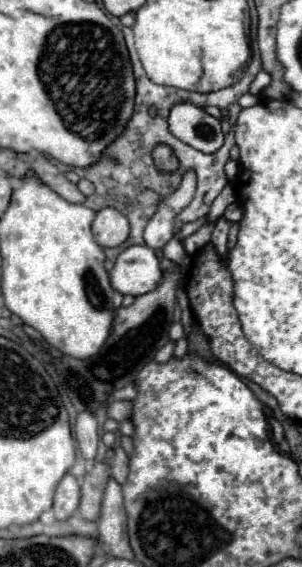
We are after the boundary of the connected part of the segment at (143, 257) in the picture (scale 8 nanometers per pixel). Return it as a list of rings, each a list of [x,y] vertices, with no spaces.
[[[128,246],[110,270],[110,284],[122,296],[140,296],[156,288],[162,278],[160,262],[148,246]]]

